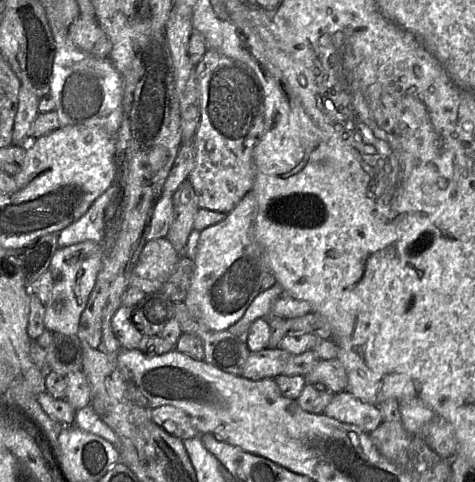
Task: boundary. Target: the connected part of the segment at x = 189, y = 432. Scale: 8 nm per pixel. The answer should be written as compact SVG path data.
M162 405L152 409L150 414L153 422L181 440L191 439L199 435L190 417L180 408Z

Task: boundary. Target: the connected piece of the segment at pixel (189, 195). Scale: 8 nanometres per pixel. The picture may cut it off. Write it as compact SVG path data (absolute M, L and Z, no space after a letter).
M188 178L173 195L173 216L166 236L173 248L181 255L184 255L199 209L197 197Z

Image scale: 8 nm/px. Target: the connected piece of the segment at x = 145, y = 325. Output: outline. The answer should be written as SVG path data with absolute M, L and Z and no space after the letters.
M148 293L133 308L131 321L144 336L157 336L174 317L174 303L160 293Z

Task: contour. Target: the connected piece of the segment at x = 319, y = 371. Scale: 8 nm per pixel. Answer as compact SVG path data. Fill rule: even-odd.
M338 359L319 360L304 375L306 383L324 385L332 393L340 393L347 388L348 379L345 368Z

